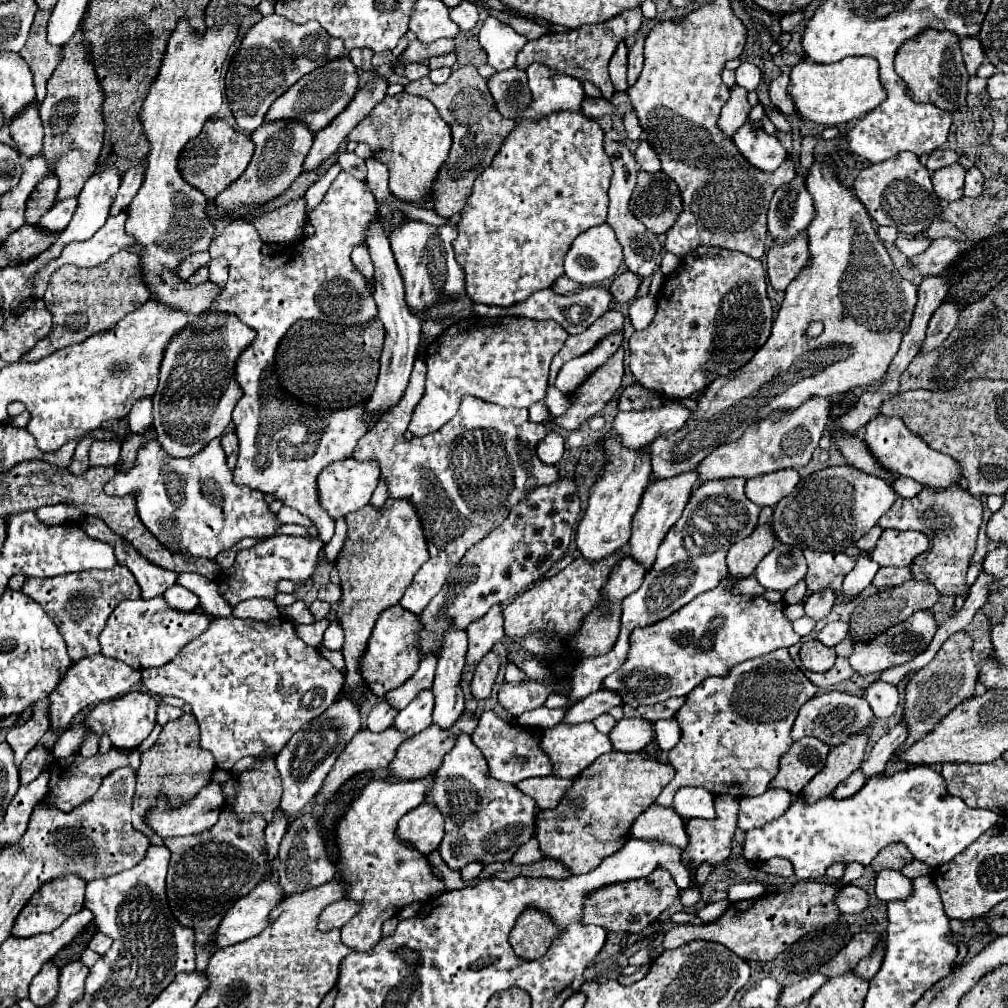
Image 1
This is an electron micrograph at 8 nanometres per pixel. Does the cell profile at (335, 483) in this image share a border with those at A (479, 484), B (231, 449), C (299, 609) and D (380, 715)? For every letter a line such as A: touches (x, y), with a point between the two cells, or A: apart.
A: touches (370, 460)
B: apart
C: apart
D: apart

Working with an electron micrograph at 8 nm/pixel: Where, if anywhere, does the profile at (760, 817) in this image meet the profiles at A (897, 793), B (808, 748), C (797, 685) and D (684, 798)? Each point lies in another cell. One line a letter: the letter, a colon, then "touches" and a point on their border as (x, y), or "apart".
A: touches (772, 818)
B: touches (782, 788)
C: touches (755, 795)
D: apart

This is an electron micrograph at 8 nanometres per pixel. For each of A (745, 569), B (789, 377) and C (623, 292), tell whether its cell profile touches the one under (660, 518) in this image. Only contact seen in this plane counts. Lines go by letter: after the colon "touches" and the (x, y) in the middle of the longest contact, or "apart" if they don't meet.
A: apart
B: touches (674, 476)
C: apart

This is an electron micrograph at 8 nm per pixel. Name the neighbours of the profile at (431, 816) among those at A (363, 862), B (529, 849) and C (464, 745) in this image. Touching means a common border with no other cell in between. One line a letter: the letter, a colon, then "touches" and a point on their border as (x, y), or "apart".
A: touches (400, 840)
B: apart
C: touches (442, 821)

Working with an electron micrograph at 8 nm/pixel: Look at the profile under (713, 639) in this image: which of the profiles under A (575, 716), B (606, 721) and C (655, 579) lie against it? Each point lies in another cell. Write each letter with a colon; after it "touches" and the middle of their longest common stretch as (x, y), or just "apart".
A: touches (614, 693)
B: apart
C: touches (656, 622)

